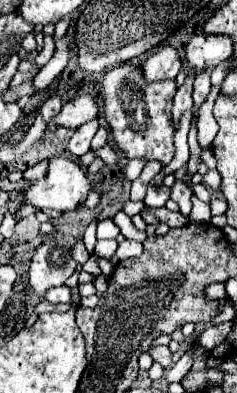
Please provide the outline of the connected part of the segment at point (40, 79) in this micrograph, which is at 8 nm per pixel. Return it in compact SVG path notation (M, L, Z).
M62 36L62 38L56 40L56 50L54 50L54 56L50 58L50 62L34 76L36 92L44 90L66 68L68 60L70 60L70 50L68 50L68 44L66 44L66 36Z

